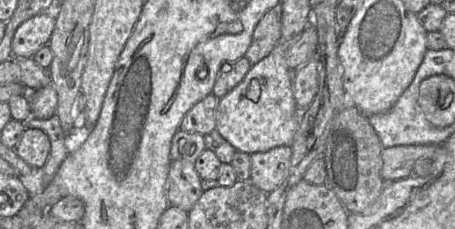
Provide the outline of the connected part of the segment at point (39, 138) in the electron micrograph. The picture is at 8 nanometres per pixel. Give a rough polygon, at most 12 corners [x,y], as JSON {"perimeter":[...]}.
{"perimeter":[[26,128],[16,153],[41,169],[50,139],[41,129]]}

